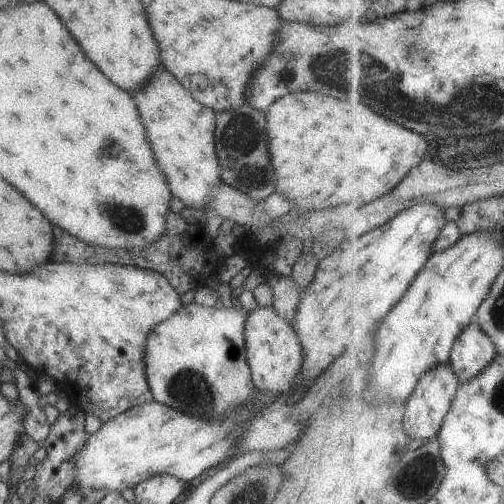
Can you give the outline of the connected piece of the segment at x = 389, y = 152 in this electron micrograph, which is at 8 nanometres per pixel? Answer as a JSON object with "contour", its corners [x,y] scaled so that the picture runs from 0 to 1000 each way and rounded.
{"contour":[[[585,183],[569,187],[560,194],[548,196],[528,222],[528,274],[532,274],[532,302],[536,321],[544,329],[548,341],[546,379],[571,397],[577,405],[589,409],[595,417],[623,417],[637,419],[639,415],[653,415],[673,411],[675,407],[688,407],[698,411],[720,411],[734,405],[746,395],[758,393],[772,381],[778,381],[804,353],[808,345],[825,327],[839,319],[847,310],[853,294],[853,278],[849,270],[833,266],[831,262],[817,262],[802,250],[794,250],[782,238],[770,238],[766,230],[746,226],[730,206],[722,202],[679,202],[679,198],[663,198],[651,190],[635,187],[633,183]]]}

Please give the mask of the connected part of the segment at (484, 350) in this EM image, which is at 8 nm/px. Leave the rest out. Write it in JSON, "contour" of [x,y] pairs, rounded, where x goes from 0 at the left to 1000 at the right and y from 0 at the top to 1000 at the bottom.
{"contour":[[[938,639],[911,667],[893,720],[921,762],[962,736],[988,704],[986,683],[972,661],[954,643]]]}

